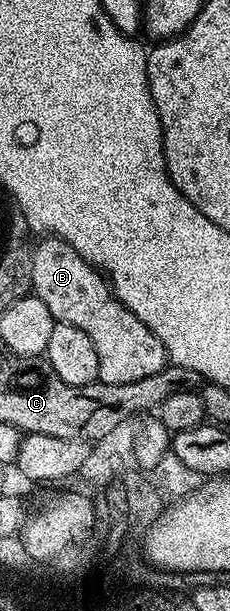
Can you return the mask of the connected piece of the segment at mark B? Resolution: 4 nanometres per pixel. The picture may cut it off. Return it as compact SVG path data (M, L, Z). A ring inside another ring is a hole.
M50 235L44 236L43 241L33 248L33 283L31 284L34 296L49 307L56 322L64 321L73 327L81 327L85 335L89 335L94 349L97 351L97 367L99 368L99 381L105 385L124 385L137 383L137 379L149 379L149 375L157 375L167 366L167 352L133 315L112 294L110 284L106 277L95 266L89 264L67 241Z

